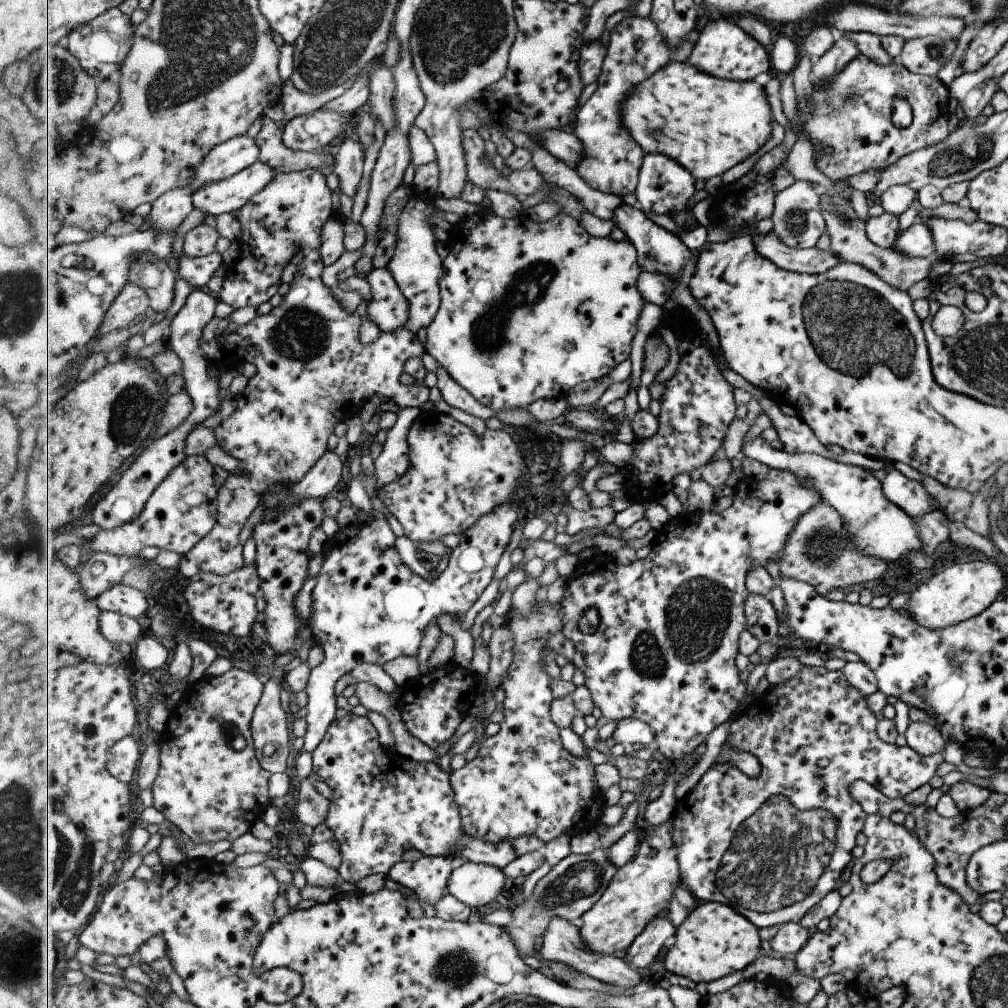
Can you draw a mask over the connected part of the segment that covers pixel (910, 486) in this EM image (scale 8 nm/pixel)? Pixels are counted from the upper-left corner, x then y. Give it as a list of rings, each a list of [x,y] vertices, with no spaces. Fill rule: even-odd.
[[[891,466],[882,469],[885,472],[883,482],[880,482],[882,495],[907,516],[915,518],[939,509],[938,503],[927,494],[921,483],[905,478]]]

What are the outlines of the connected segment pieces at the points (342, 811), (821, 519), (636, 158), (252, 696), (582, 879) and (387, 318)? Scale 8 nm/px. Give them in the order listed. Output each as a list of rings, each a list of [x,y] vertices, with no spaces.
[[[349,711],[343,718],[333,720],[323,742],[312,753],[314,772],[333,790],[329,814],[324,823],[335,832],[340,842],[343,864],[338,869],[341,878],[347,883],[357,886],[366,876],[387,875],[393,866],[404,860],[405,854],[411,849],[420,850],[424,856],[461,858],[503,869],[521,856],[517,854],[513,841],[493,844],[465,834],[450,773],[439,768],[437,763],[417,762],[401,756],[395,748],[383,747],[375,726],[367,716],[362,717]]]
[[[825,501],[819,502],[813,506],[811,510],[805,513],[805,516],[797,522],[796,529],[793,530],[793,534],[789,536],[789,542],[785,546],[785,550],[781,552],[781,562],[778,564],[781,570],[781,577],[783,578],[797,578],[812,586],[817,594],[822,597],[835,590],[836,588],[849,588],[849,586],[855,586],[855,584],[863,584],[863,582],[869,582],[869,580],[875,580],[883,574],[887,563],[878,558],[871,558],[871,556],[865,556],[861,554],[855,546],[851,536],[847,534],[845,530],[844,522],[841,522],[840,514]]]
[[[650,15],[647,18],[626,17],[611,30],[598,87],[581,107],[573,128],[585,146],[583,162],[576,166],[577,172],[591,188],[619,196],[636,192],[646,152],[623,126],[621,104],[629,98],[635,86],[651,78],[671,61],[688,61],[695,45],[696,42],[685,38],[681,46],[673,48]]]
[[[231,667],[219,676],[203,676],[188,683],[160,736],[161,768],[153,784],[153,805],[168,822],[197,844],[213,844],[220,840],[235,842],[250,832],[255,822],[271,807],[271,772],[261,766],[256,753],[252,720],[264,696],[264,684],[252,671]]]
[[[609,849],[595,850],[593,854],[586,855],[571,853],[538,880],[533,894],[529,898],[517,906],[512,906],[509,910],[512,915],[511,920],[501,928],[505,932],[509,932],[521,958],[532,957],[537,938],[544,938],[549,924],[555,918],[565,918],[569,921],[577,920],[600,901],[601,896],[611,885],[619,870],[613,862],[609,862],[607,854],[609,854]]]
[[[387,266],[375,269],[365,278],[370,285],[369,320],[382,332],[395,332],[409,322],[409,300]]]

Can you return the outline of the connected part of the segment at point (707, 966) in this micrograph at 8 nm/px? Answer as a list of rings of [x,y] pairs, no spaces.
[[[706,902],[681,924],[672,940],[675,946],[663,958],[666,970],[687,977],[693,982],[711,982],[743,972],[761,954],[759,927],[731,904]]]

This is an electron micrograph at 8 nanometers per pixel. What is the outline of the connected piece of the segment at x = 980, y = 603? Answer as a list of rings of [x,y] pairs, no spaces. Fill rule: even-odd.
[[[977,557],[971,562],[953,563],[934,574],[928,582],[921,584],[911,593],[904,608],[915,624],[935,630],[977,616],[1006,588],[1006,574],[1002,565]]]

